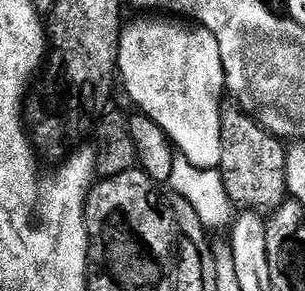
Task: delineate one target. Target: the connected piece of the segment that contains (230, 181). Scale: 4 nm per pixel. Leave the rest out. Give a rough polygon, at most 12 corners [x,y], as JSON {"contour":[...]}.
{"contour":[[233,96],[219,102],[230,199],[278,203],[286,147]]}

